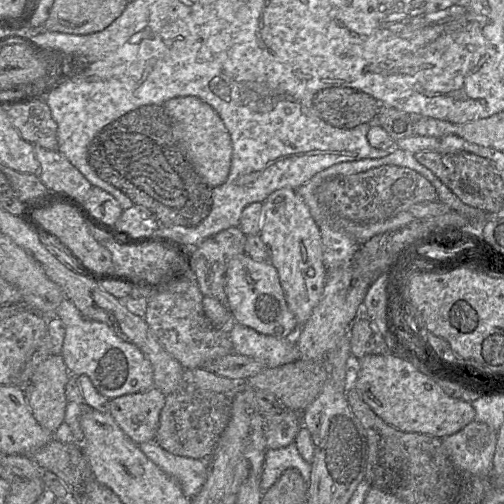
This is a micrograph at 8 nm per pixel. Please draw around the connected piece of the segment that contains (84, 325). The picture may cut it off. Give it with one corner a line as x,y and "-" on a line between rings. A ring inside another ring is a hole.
68,299
61,302
53,317
60,318
65,325
61,355
71,375
88,376
97,391
109,400
145,392
154,386
149,360
138,347
121,339
108,325
85,318

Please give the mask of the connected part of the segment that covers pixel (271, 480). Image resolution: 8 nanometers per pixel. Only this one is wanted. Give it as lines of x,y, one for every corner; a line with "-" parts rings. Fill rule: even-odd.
295,442
283,448
267,449
260,482
262,492
267,491
288,468
297,469
309,483
311,463
301,456

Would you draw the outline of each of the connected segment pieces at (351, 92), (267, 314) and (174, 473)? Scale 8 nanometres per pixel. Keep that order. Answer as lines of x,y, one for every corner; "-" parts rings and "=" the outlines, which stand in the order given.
348,87
325,88
313,98
317,115
329,125
342,129
375,123
379,104
369,94
=
246,253
232,257
226,266
226,305
235,321
258,333
286,338
298,332
298,325
288,309
276,269
269,262
258,262
=
156,441
138,444
141,451
164,473
180,485
188,498
193,498
206,482
208,469
205,459
174,455

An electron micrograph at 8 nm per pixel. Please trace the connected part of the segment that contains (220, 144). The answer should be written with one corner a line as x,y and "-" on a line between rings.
194,96
172,98
163,105
178,145
202,179
214,188
222,185
229,175
232,158
232,144
229,133
216,111

